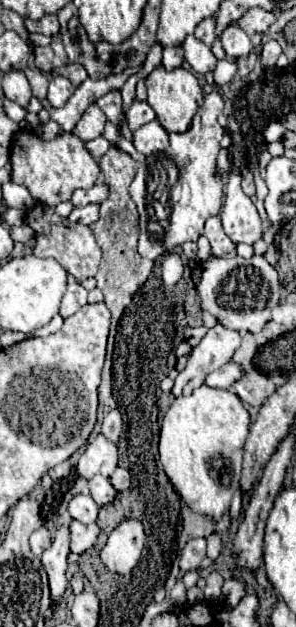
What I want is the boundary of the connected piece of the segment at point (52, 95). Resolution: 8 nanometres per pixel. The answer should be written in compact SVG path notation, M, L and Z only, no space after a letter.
M55 75L55 77L51 77L51 83L49 83L47 101L51 103L51 107L61 107L73 95L73 89L75 87L71 85L71 81L67 77Z

